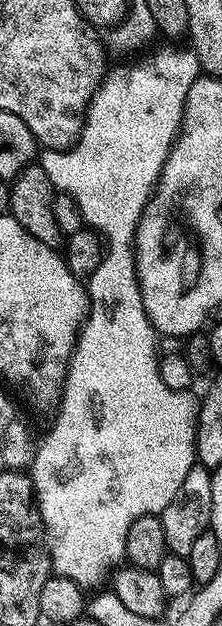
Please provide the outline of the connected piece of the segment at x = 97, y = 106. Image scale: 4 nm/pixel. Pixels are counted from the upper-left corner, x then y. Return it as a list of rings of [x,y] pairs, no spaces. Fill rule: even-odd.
[[[167,47],[162,53],[157,53],[147,61],[141,61],[130,69],[117,69],[106,72],[101,85],[97,88],[97,94],[90,101],[85,115],[85,125],[81,129],[81,136],[70,149],[58,151],[45,149],[40,154],[39,163],[43,171],[47,171],[47,179],[51,179],[56,190],[63,193],[72,193],[75,203],[79,203],[79,209],[83,215],[86,226],[96,229],[102,238],[107,239],[105,251],[105,264],[95,267],[95,271],[87,278],[87,291],[90,297],[87,301],[87,316],[82,324],[81,332],[77,335],[77,346],[73,348],[73,357],[69,360],[69,374],[65,376],[65,387],[56,410],[57,418],[53,421],[53,430],[45,437],[42,445],[36,446],[31,462],[31,476],[33,479],[33,491],[37,495],[37,509],[41,513],[41,523],[47,534],[47,552],[51,562],[51,569],[56,576],[66,577],[82,587],[88,585],[101,585],[110,580],[111,574],[125,561],[125,548],[127,547],[127,531],[135,519],[145,516],[158,516],[166,509],[167,504],[179,491],[184,476],[196,464],[194,451],[195,431],[197,430],[198,407],[200,400],[190,390],[172,391],[163,379],[159,378],[159,348],[157,340],[159,334],[153,328],[153,324],[147,319],[141,292],[137,287],[136,266],[133,264],[133,235],[137,229],[137,220],[145,209],[146,202],[156,186],[157,178],[161,175],[161,168],[165,165],[165,159],[169,154],[169,148],[173,145],[175,136],[181,126],[181,111],[185,107],[185,92],[195,83],[199,76],[197,57],[192,51],[185,53],[179,47]]]

